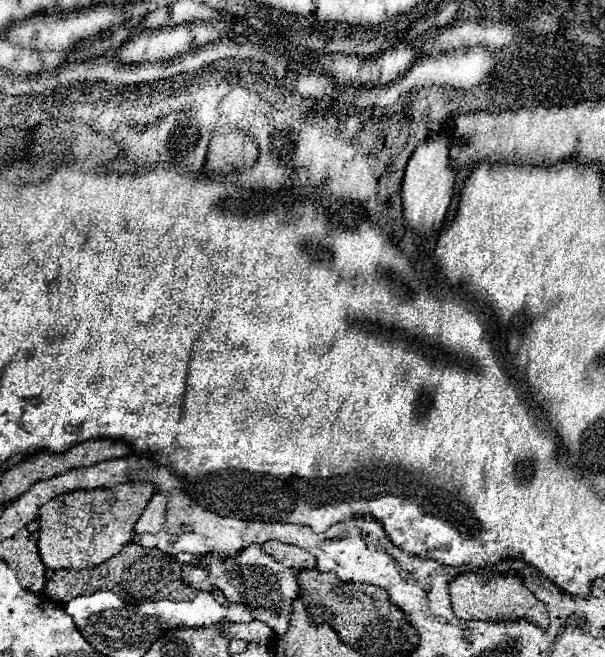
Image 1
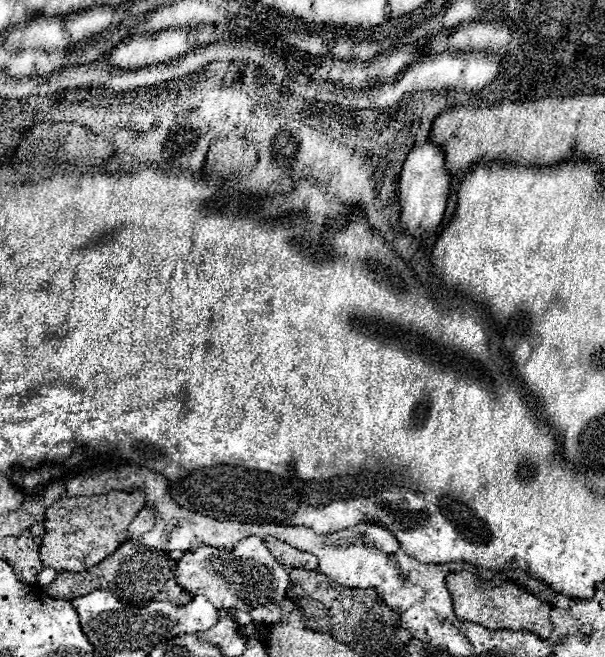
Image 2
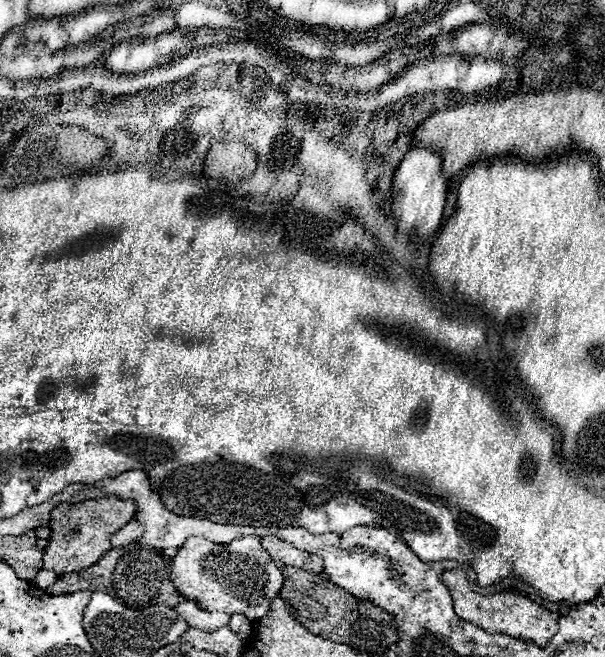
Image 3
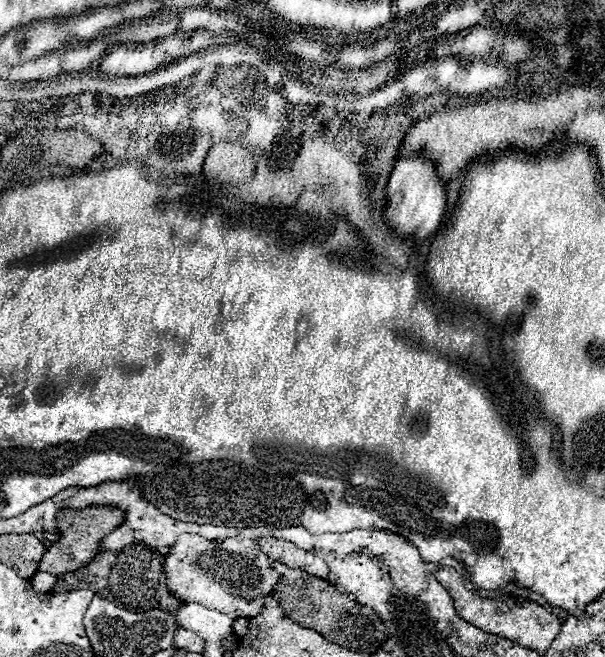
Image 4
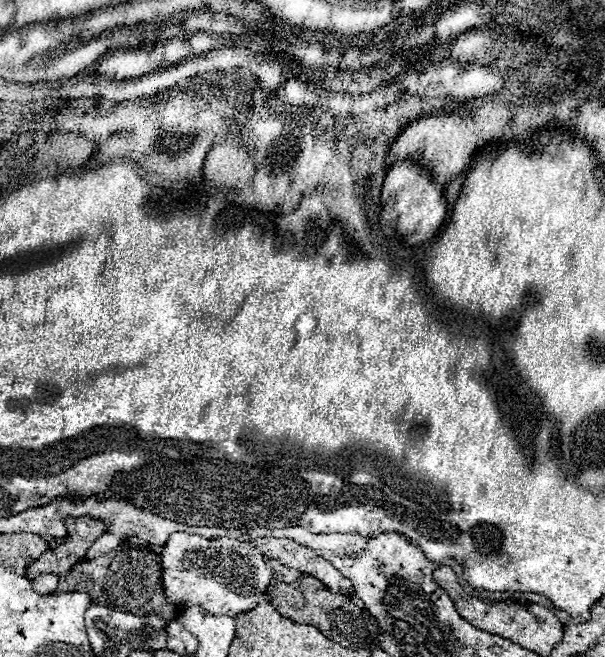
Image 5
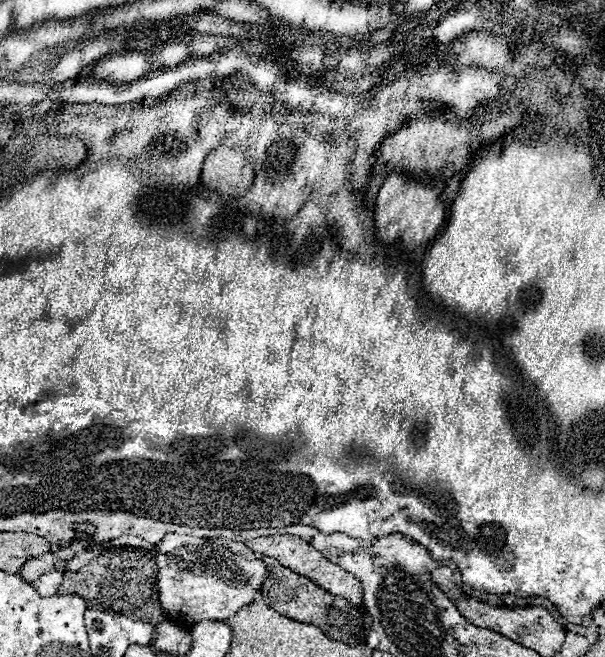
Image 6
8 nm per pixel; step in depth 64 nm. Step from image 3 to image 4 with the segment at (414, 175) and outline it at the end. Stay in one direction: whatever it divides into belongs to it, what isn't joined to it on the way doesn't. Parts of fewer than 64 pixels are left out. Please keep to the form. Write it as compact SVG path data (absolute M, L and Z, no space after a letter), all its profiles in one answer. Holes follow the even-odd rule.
M424 156L400 158L390 174L386 196L388 196L388 208L384 214L388 224L394 224L392 228L396 234L428 238L440 228L446 210L446 190L440 184L434 160Z

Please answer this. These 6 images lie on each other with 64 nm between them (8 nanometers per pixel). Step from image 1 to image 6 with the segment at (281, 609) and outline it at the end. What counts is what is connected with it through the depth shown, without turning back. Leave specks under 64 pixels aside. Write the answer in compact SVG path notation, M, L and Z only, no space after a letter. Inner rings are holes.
M166 534L164 540L156 546L156 564L158 564L158 594L162 606L170 612L170 616L182 616L182 626L186 628L186 620L218 620L234 616L242 606L254 602L254 592L258 592L268 576L264 562L258 558L254 550L250 550L244 542L228 540L228 538L194 538L182 534Z

